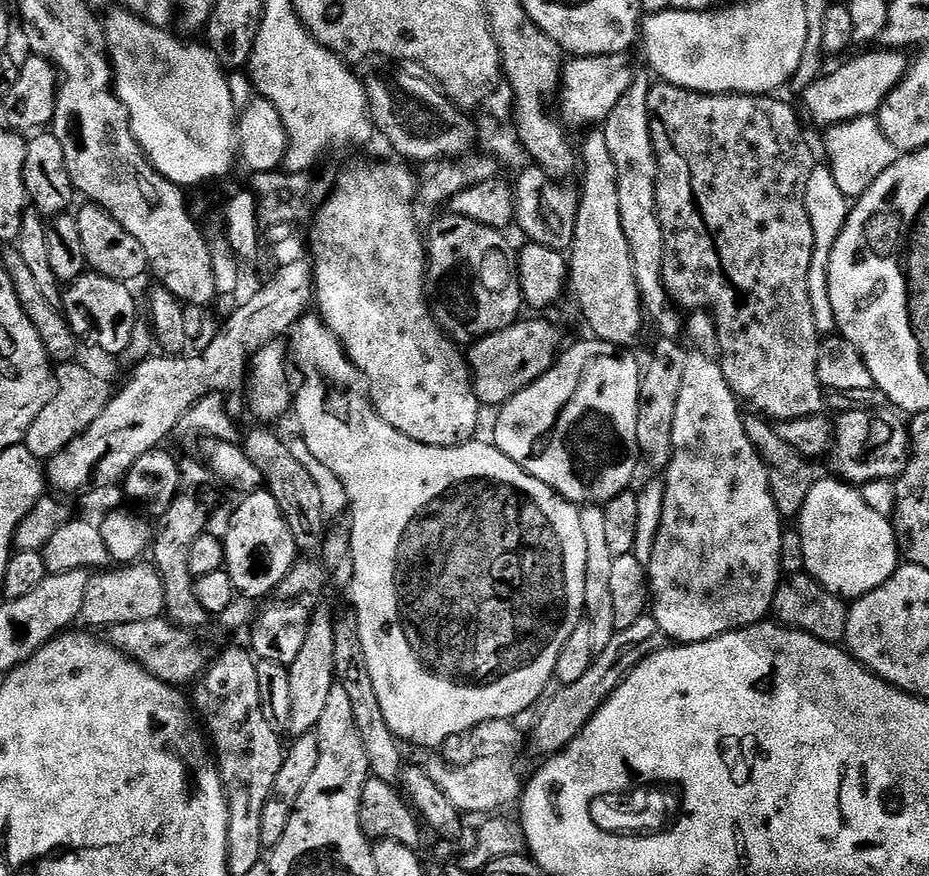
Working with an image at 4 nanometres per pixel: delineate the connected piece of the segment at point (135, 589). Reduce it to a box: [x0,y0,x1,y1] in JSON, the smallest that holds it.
[82,562,165,626]

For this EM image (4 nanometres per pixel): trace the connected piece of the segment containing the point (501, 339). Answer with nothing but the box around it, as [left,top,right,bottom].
[466,318,564,406]

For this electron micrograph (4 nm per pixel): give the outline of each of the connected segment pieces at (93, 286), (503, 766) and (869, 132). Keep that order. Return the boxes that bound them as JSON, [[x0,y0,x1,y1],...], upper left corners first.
[[62,270,137,357],[426,720,526,814],[824,116,898,198]]

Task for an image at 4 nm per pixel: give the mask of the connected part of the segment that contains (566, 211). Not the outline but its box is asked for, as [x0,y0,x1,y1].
[514,167,580,250]

